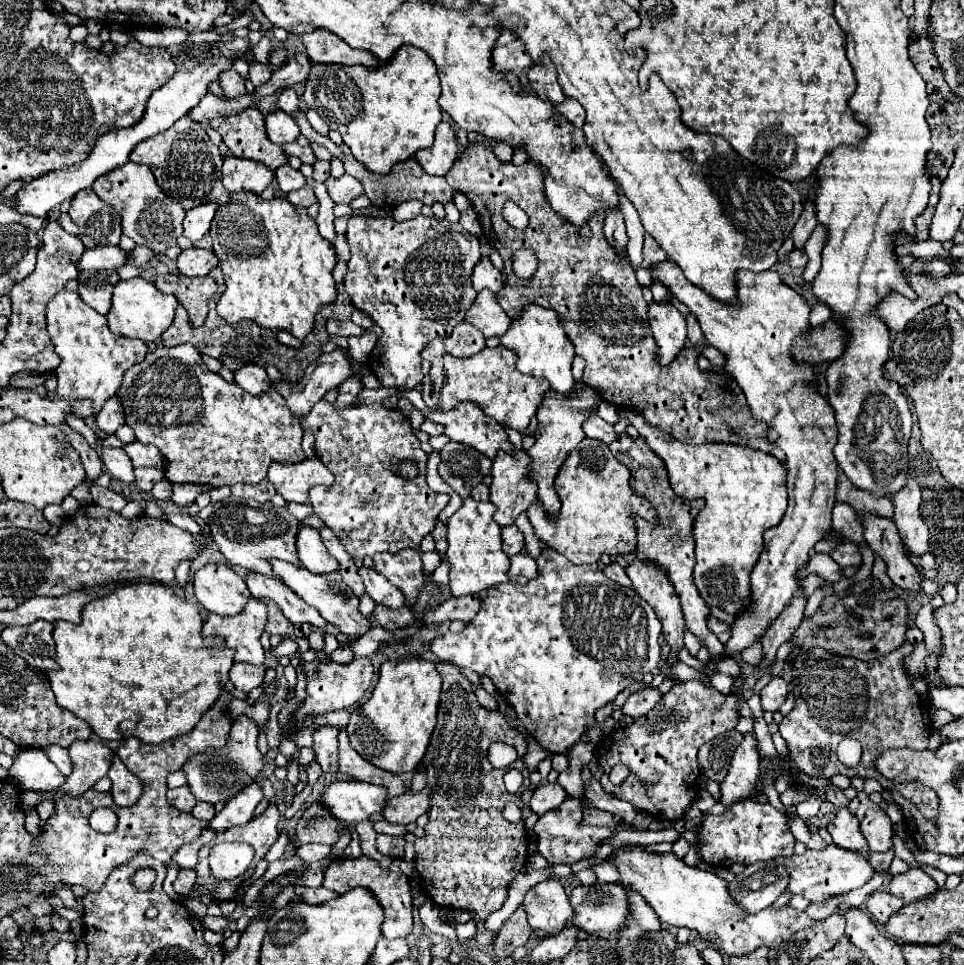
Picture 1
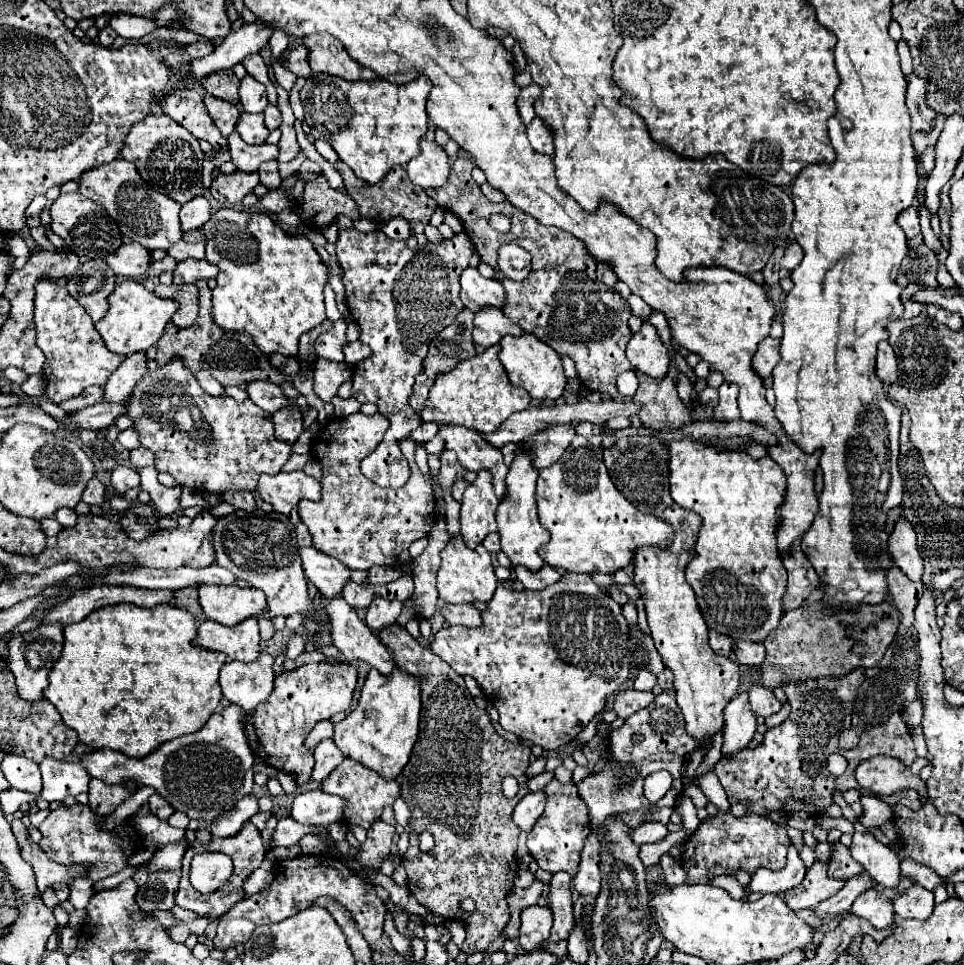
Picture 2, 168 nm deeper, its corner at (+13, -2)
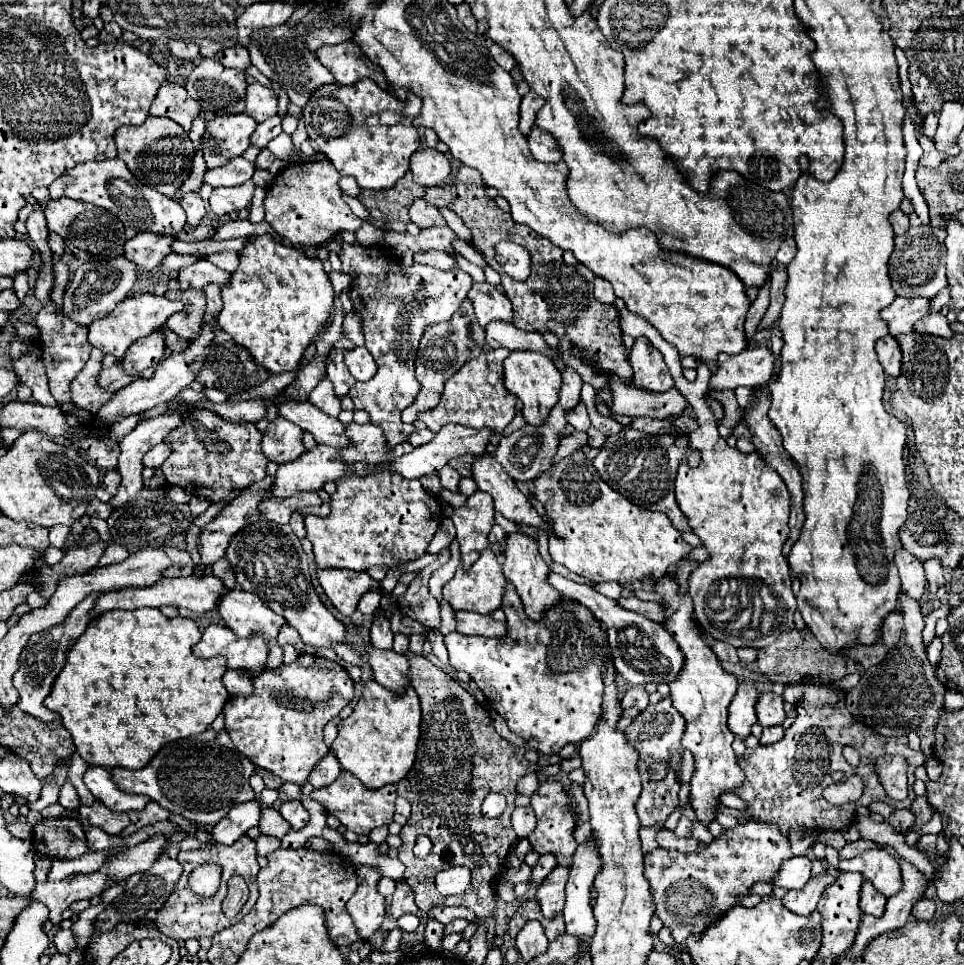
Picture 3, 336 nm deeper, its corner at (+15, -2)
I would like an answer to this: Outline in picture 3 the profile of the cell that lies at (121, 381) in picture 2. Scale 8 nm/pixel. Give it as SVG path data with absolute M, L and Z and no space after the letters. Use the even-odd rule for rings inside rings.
M164 327L136 343L130 345L126 357L122 359L122 365L126 369L126 373L142 373L148 367L154 367L156 363L160 363L164 359Z

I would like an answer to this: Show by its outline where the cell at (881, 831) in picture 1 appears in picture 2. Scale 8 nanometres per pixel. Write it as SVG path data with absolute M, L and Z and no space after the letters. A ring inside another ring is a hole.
M856 831L850 845L852 857L872 875L872 879L884 887L894 889L900 881L900 859L892 849L880 843L870 833Z

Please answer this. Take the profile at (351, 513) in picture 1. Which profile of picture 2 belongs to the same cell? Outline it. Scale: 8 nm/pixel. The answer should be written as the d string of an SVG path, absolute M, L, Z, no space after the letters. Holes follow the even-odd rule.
M358 411L346 419L328 421L312 445L312 455L322 465L322 499L300 501L298 513L312 535L314 547L350 569L364 571L374 565L406 567L410 563L410 543L426 537L434 525L434 495L414 461L416 443L410 437L400 441L400 449L410 461L412 471L404 487L374 487L360 471L360 461L380 445L388 427L388 419L380 413L368 417Z

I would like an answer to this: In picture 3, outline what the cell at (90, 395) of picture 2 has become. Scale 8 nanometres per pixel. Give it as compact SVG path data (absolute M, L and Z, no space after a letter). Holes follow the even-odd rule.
M120 363L118 365L112 365L112 367L106 367L102 373L100 373L100 387L104 387L106 391L118 391L126 385L130 385L134 379L138 379L140 375L128 375L124 373L124 369L120 369Z

